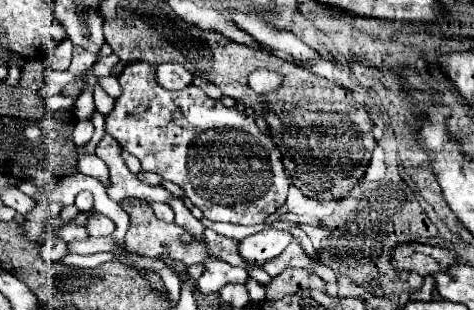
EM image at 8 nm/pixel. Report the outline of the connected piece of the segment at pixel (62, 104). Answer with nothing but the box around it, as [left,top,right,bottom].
[45,95,75,111]

